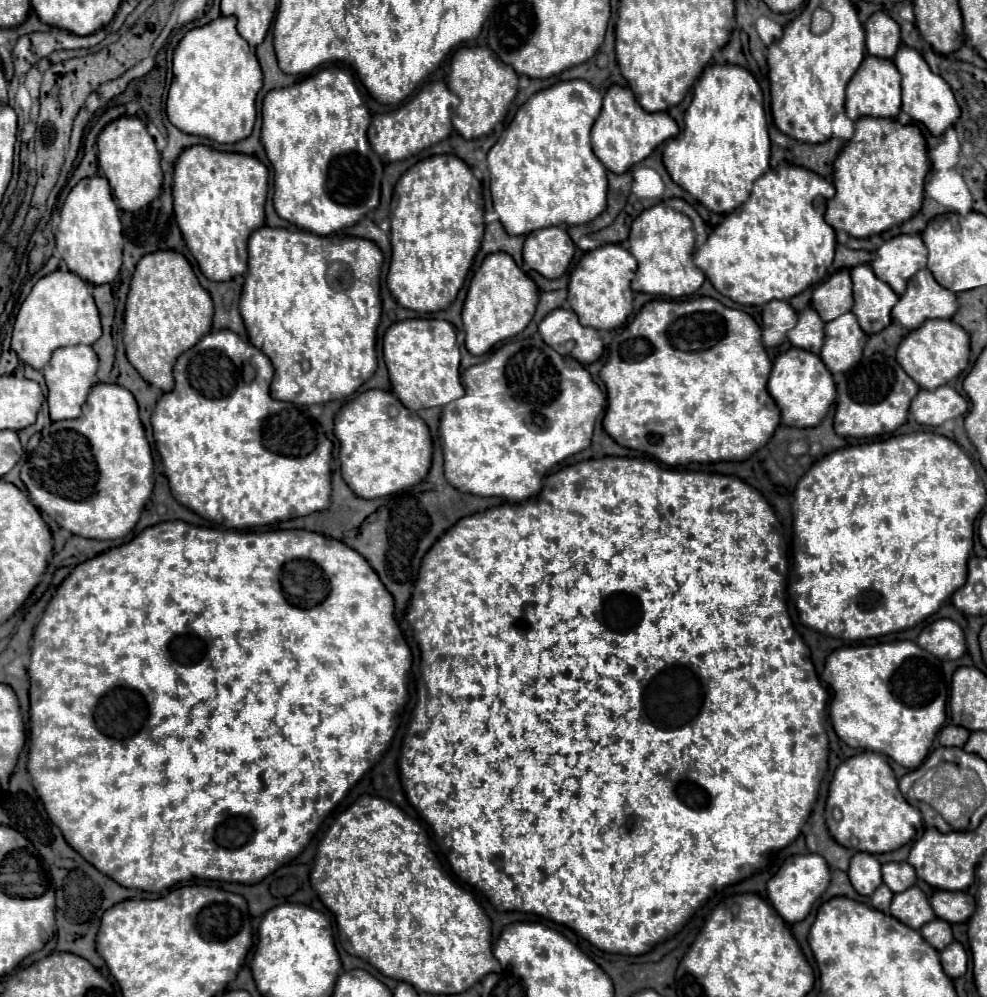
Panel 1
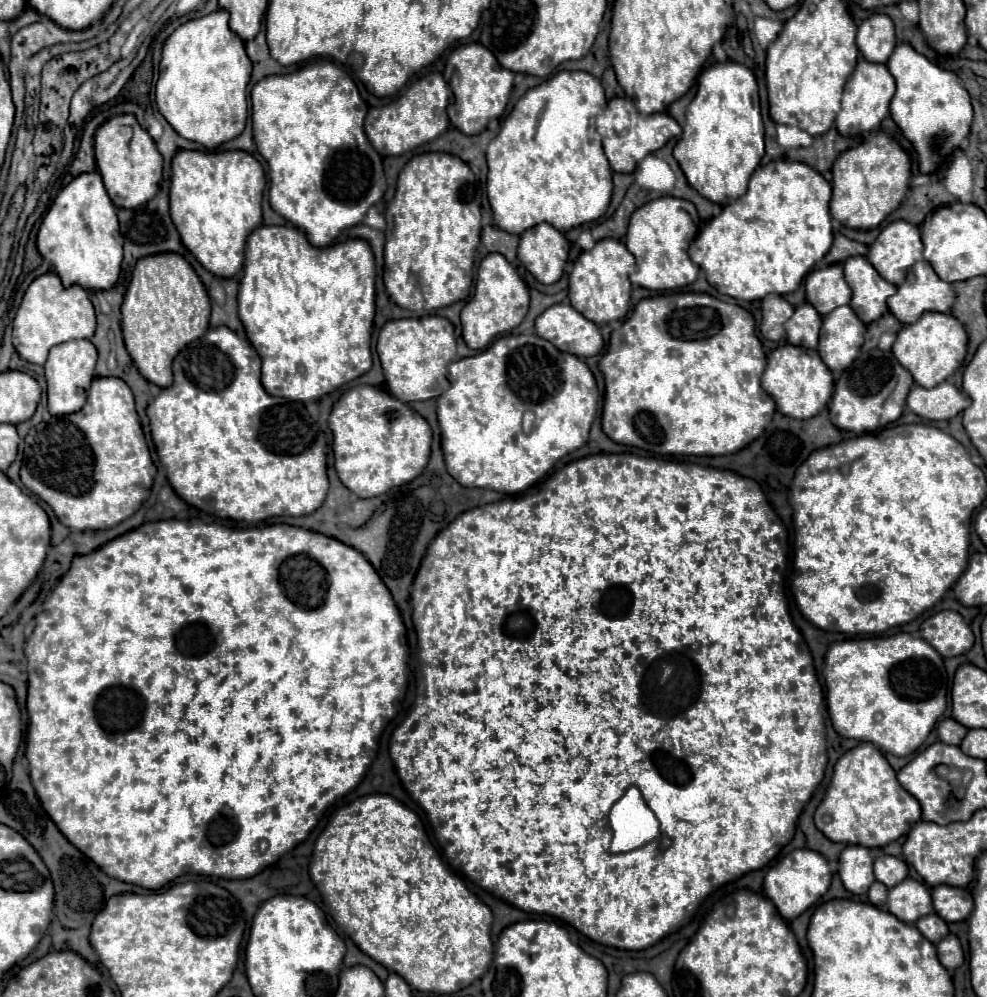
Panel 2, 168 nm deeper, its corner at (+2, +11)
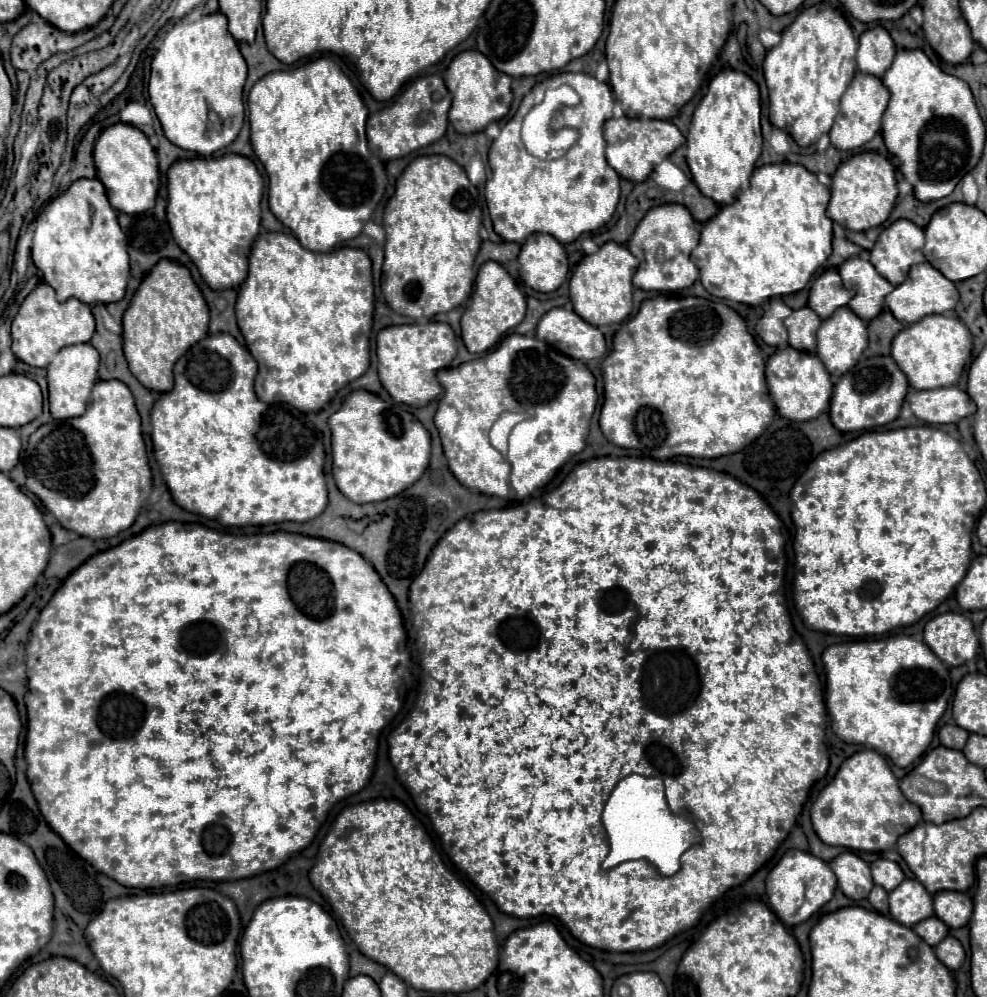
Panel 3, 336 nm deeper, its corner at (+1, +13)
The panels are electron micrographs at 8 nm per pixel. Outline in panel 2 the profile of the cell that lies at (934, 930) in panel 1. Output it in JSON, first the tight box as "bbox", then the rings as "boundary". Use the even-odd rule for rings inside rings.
{"bbox":[916,914,948,942],"boundary":[[[928,914],[926,918],[920,918],[916,922],[916,928],[922,932],[922,936],[930,942],[940,942],[948,934],[948,924],[938,914]]]}

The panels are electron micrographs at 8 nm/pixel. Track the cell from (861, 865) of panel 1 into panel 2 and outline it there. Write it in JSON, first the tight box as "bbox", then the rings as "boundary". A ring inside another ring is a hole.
{"bbox":[838,846,874,894],"boundary":[[[846,846],[838,860],[838,876],[848,892],[866,894],[874,882],[870,850],[864,846]]]}

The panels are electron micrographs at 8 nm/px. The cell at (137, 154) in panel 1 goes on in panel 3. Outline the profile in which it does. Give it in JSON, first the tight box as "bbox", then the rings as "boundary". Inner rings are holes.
{"bbox":[93,122,159,214],"boundary":[[[117,122],[109,126],[97,138],[93,158],[97,166],[97,178],[103,182],[107,198],[115,210],[127,214],[139,214],[155,206],[155,198],[159,190],[157,154],[149,144],[149,138],[139,128],[125,122]]]}

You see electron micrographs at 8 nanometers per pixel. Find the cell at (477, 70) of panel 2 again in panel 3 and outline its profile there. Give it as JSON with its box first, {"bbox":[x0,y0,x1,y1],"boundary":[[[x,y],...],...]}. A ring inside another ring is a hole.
{"bbox":[445,50,511,134],"boundary":[[[479,50],[457,54],[445,72],[445,84],[453,94],[449,122],[459,134],[481,132],[489,122],[501,120],[511,108],[511,76],[499,72]]]}

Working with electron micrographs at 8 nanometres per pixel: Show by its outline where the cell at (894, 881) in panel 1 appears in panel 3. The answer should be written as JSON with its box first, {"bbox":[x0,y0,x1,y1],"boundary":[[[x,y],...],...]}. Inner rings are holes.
{"bbox":[871,858,903,892],"boundary":[[[879,858],[871,864],[871,872],[873,872],[873,880],[875,884],[883,886],[887,892],[891,892],[893,888],[897,888],[901,882],[903,882],[903,870],[899,868],[897,862],[893,860],[885,860],[885,858]]]}

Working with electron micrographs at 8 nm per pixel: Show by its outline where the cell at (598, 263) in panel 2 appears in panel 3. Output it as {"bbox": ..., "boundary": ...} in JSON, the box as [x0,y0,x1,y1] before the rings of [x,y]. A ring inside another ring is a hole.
{"bbox":[569,242,639,326],"boundary":[[[605,242],[595,254],[585,256],[576,265],[569,279],[569,297],[573,310],[595,326],[620,324],[626,320],[633,310],[632,276],[639,260],[627,250],[623,244]]]}

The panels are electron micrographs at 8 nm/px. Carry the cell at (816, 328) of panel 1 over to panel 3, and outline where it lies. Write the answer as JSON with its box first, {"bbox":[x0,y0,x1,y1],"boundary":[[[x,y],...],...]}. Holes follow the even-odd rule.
{"bbox":[787,308,821,352],"boundary":[[[799,308],[787,318],[787,332],[789,332],[789,346],[799,348],[803,352],[815,352],[817,346],[817,330],[819,330],[821,318],[809,308]]]}

